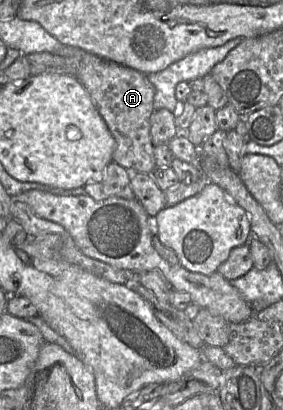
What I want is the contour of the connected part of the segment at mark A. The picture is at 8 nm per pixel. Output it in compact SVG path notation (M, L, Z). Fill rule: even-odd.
M85 52L79 60L79 71L75 78L91 96L115 139L113 161L125 169L151 174L156 168L154 146L150 137L154 88L147 76L136 69Z

